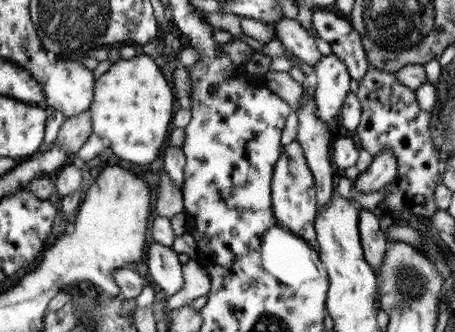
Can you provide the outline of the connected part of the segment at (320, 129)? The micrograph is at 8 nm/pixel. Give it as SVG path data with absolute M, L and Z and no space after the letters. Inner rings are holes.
M314 94L303 99L297 111L295 143L302 149L306 165L311 171L315 185L316 211L325 206L334 194L332 190L332 167L329 147L333 139L329 127L315 114Z

